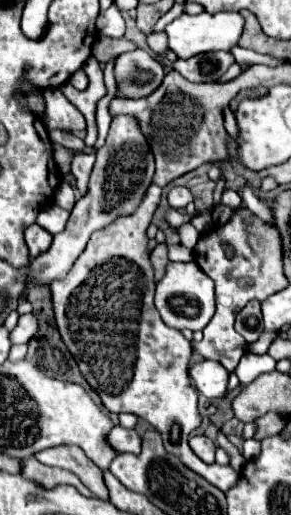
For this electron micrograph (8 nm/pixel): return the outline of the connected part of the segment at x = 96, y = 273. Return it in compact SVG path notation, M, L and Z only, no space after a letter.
M151 185L151 189L147 189L147 197L143 197L143 205L139 205L135 213L131 213L129 217L119 217L109 227L95 231L91 235L91 241L87 243L87 249L77 257L67 277L63 281L51 283L55 323L63 343L75 357L81 375L87 379L91 389L99 393L103 405L107 409L115 409L111 413L135 413L141 419L149 421L161 433L163 447L167 449L167 453L179 457L183 465L187 465L191 471L195 471L197 475L201 475L225 493L231 489L231 485L239 481L239 473L231 467L203 463L187 443L187 435L201 423L197 411L197 391L191 387L187 375L187 365L193 353L191 341L187 341L179 329L165 325L165 321L159 317L159 311L153 305L155 271L149 259L151 255L147 227L159 205L159 197L161 189L157 185Z

